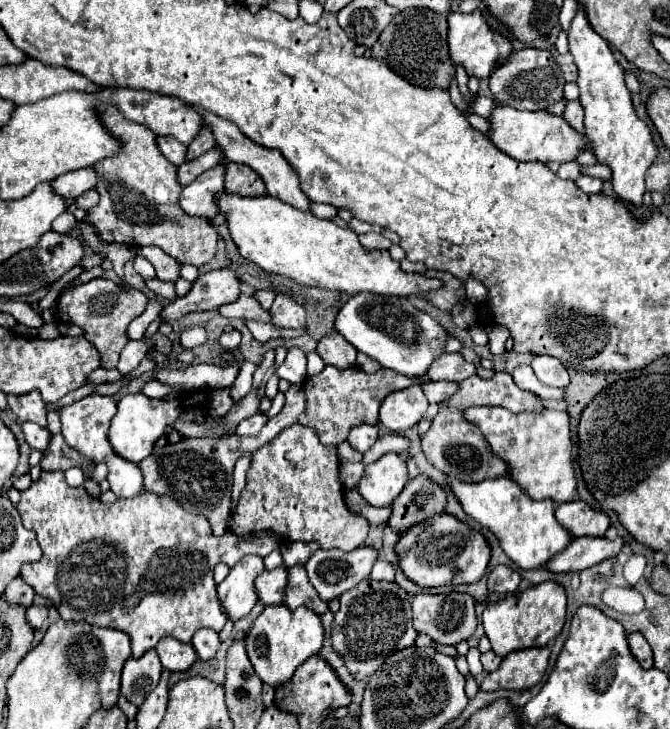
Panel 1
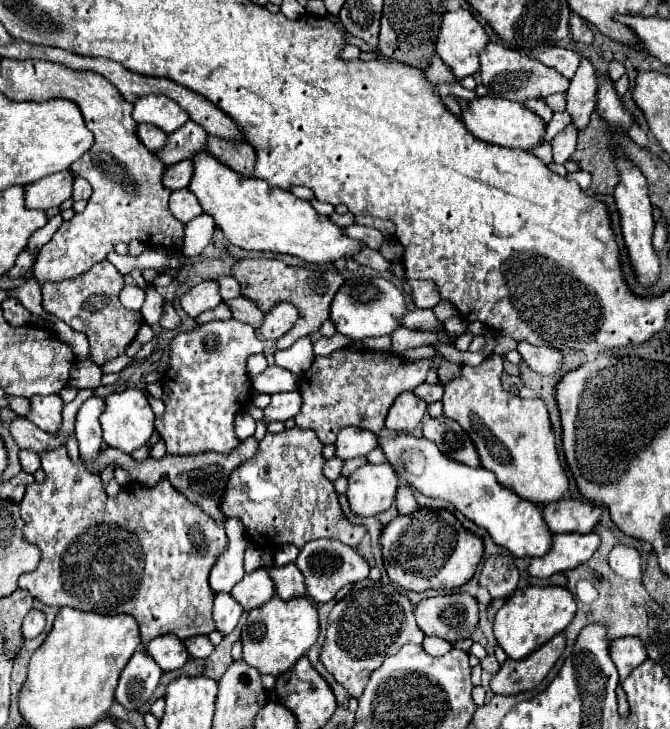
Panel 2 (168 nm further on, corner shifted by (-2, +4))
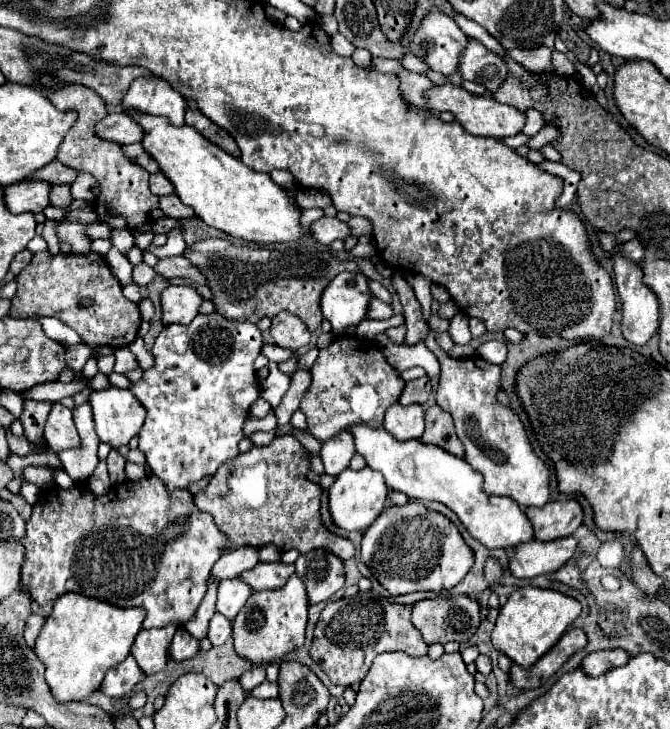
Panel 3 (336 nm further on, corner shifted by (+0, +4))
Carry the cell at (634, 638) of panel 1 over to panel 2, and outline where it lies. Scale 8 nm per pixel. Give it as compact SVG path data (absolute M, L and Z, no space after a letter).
M621 637L611 641L611 659L619 669L619 675L627 677L637 665L647 659L647 653L643 651L643 643L639 643L639 639Z

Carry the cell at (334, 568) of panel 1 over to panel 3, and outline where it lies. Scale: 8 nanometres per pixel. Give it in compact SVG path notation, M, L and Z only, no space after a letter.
M329 551L301 553L295 569L307 587L309 603L327 601L345 585L345 565Z

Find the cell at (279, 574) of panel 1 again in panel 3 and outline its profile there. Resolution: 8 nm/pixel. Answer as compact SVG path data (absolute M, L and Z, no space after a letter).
M241 577L233 579L223 579L219 583L219 599L217 599L217 611L223 613L227 619L237 617L241 607L245 607L245 601L253 589L247 587L247 583Z

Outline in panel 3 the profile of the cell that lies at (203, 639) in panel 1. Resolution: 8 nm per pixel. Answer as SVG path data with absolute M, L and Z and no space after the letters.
M183 627L177 629L177 633L175 633L173 641L171 641L171 649L169 649L171 659L185 661L185 659L191 659L197 653L199 653L199 639L189 635Z

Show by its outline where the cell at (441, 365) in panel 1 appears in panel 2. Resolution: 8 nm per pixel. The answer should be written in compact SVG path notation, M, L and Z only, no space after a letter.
M353 347L337 349L327 357L315 357L311 369L299 379L303 405L295 423L297 427L313 429L323 445L333 445L343 427L359 427L377 435L383 429L387 411L397 395L423 383L429 367L437 367L439 363L441 355L413 363L389 351L359 351Z

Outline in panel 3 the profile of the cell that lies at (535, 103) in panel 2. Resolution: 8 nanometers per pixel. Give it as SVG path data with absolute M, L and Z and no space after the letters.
M533 109L529 113L525 113L525 115L527 115L527 125L523 127L523 133L533 137L535 133L539 133L545 127L545 119L543 119L543 115L539 111L533 111Z

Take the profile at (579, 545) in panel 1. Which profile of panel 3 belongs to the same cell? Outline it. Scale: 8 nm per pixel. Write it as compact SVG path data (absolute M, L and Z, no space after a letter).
M561 537L555 541L529 541L515 549L509 561L511 573L519 579L533 579L539 575L555 573L577 551L575 537Z

